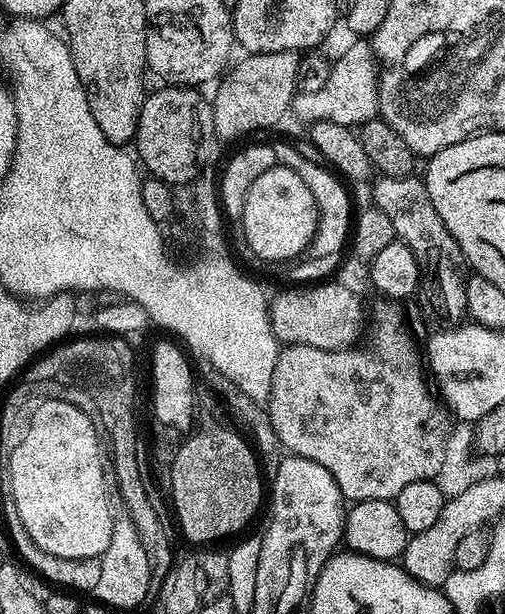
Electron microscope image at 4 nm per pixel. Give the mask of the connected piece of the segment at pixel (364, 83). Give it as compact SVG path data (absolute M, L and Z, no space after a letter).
M352 40L352 43L340 54L340 59L335 59L330 68L330 77L326 85L319 92L297 93L292 100L291 113L297 114L304 124L314 122L333 122L349 128L359 128L365 122L373 121L377 117L380 108L380 79L382 67L376 57L376 51L372 49L371 41Z

